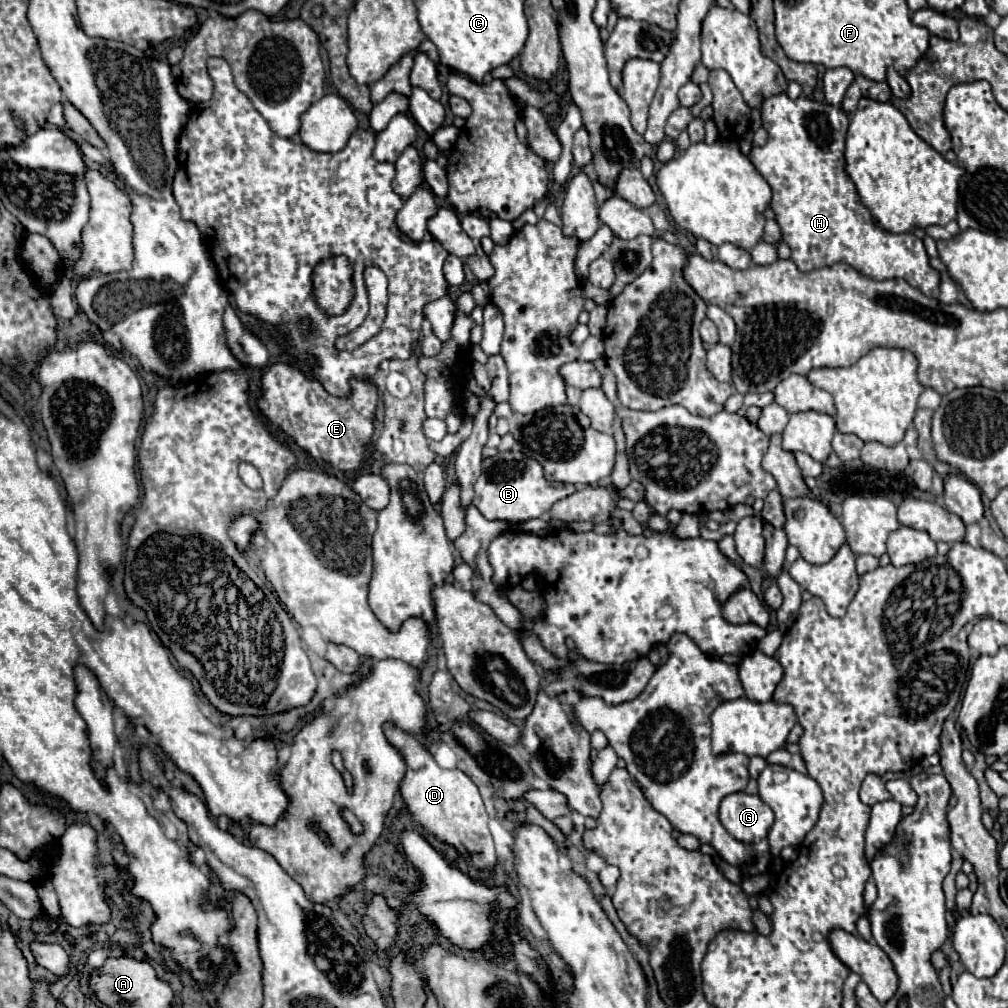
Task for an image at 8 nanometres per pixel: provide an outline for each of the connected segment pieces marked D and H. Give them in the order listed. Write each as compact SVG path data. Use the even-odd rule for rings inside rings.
M386 725L384 729L388 741L400 749L400 753L406 759L406 775L400 785L400 793L408 805L408 811L412 819L422 825L428 833L436 835L436 839L454 845L464 857L480 869L494 869L496 865L496 851L494 851L494 841L488 829L488 813L482 803L482 797L478 793L478 787L472 783L472 779L454 769L442 769L434 761L434 757L428 753L428 749L412 735Z
M786 93L772 95L760 105L762 109L762 121L764 129L768 131L768 141L762 147L752 147L750 159L754 167L760 171L760 175L768 181L772 187L772 201L770 207L776 213L776 221L782 229L782 241L792 249L792 261L800 271L812 271L820 269L824 265L832 263L848 263L860 273L872 277L872 279L906 279L912 287L920 289L926 297L938 297L938 285L940 285L940 273L930 265L928 253L924 249L924 243L912 235L912 233L890 233L882 229L870 209L858 201L858 189L854 189L854 183L850 177L846 177L846 159L844 159L844 147L846 147L846 133L848 133L848 113L842 107L830 105L826 101L816 101L808 97L790 99Z

